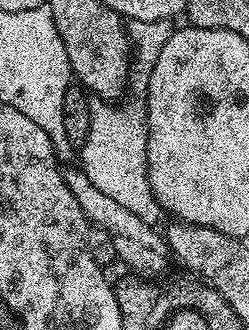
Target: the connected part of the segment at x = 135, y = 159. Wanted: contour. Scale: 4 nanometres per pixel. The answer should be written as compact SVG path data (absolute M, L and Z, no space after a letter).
M169 19L150 20L149 22L129 21L126 26L128 40L130 43L130 94L136 99L133 102L124 100L119 103L120 110L115 110L115 105L109 104L103 100L92 102L92 115L90 116L90 136L86 136L86 144L79 147L78 158L80 154L79 165L82 167L86 176L100 189L110 196L110 200L115 200L122 204L122 208L134 212L142 220L153 224L159 223L162 217L162 211L159 202L157 202L154 192L150 188L150 176L148 175L148 104L144 97L148 92L148 81L152 75L154 64L161 54L166 40L170 40L174 26Z

